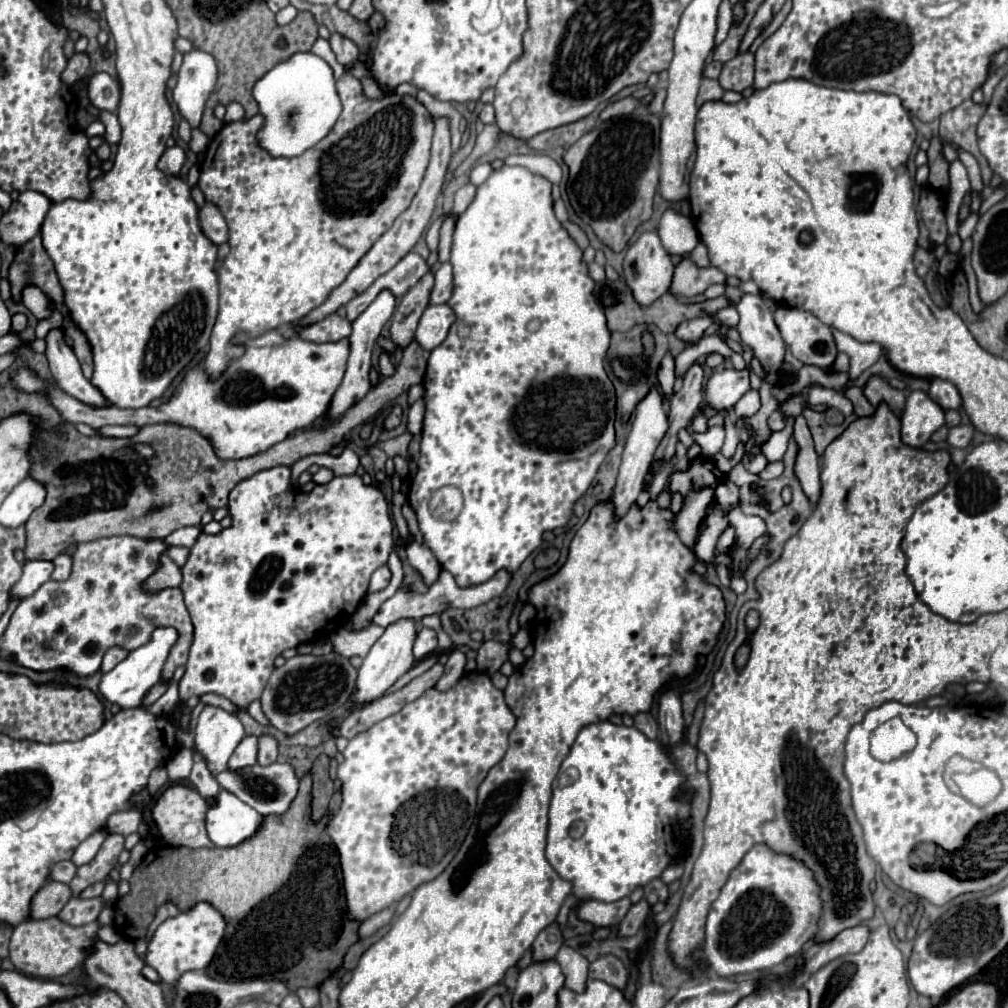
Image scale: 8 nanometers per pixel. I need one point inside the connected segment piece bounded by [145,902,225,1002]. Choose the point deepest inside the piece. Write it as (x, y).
(188, 941)

